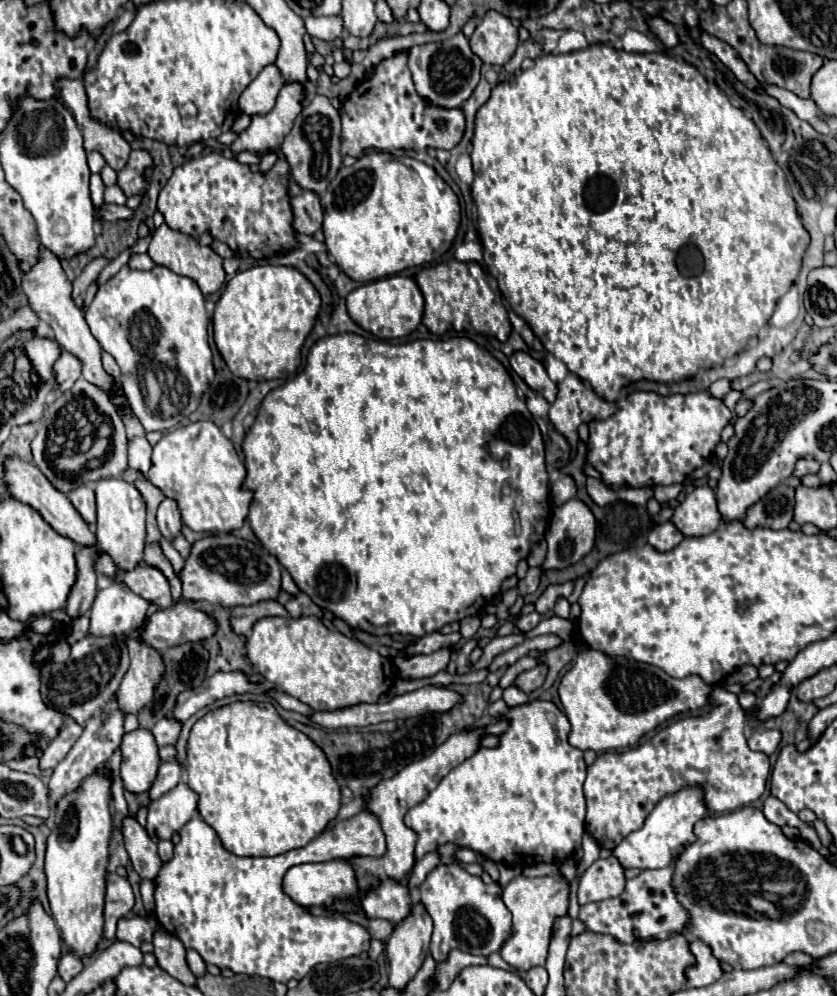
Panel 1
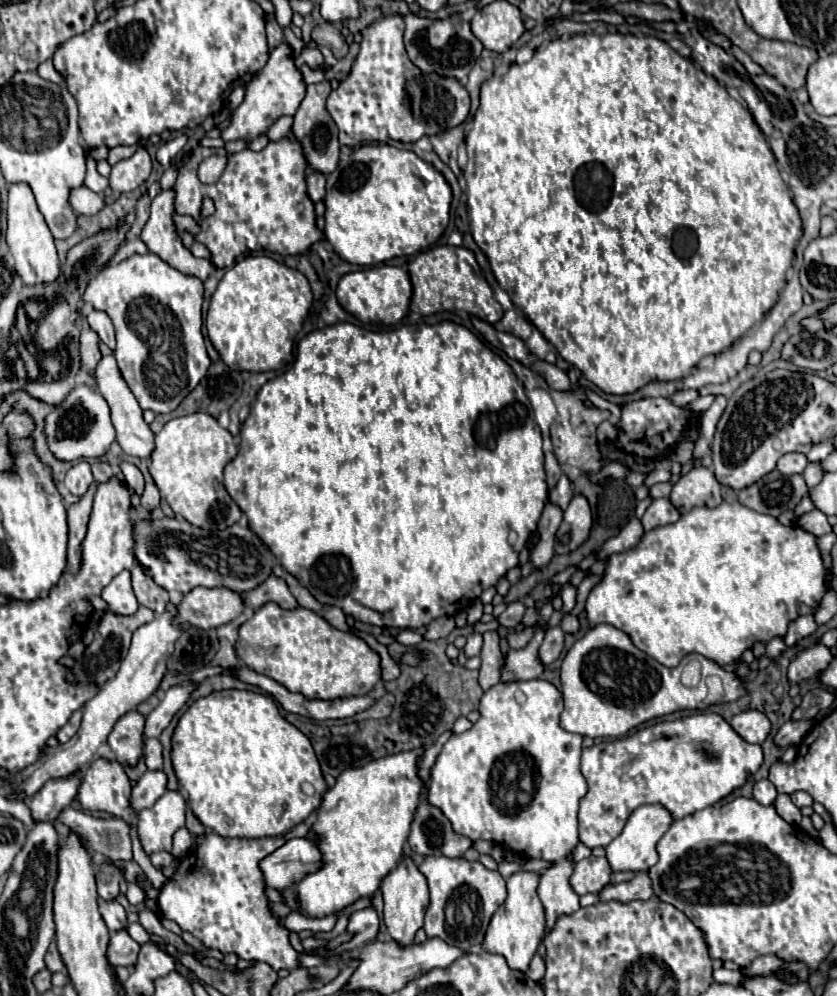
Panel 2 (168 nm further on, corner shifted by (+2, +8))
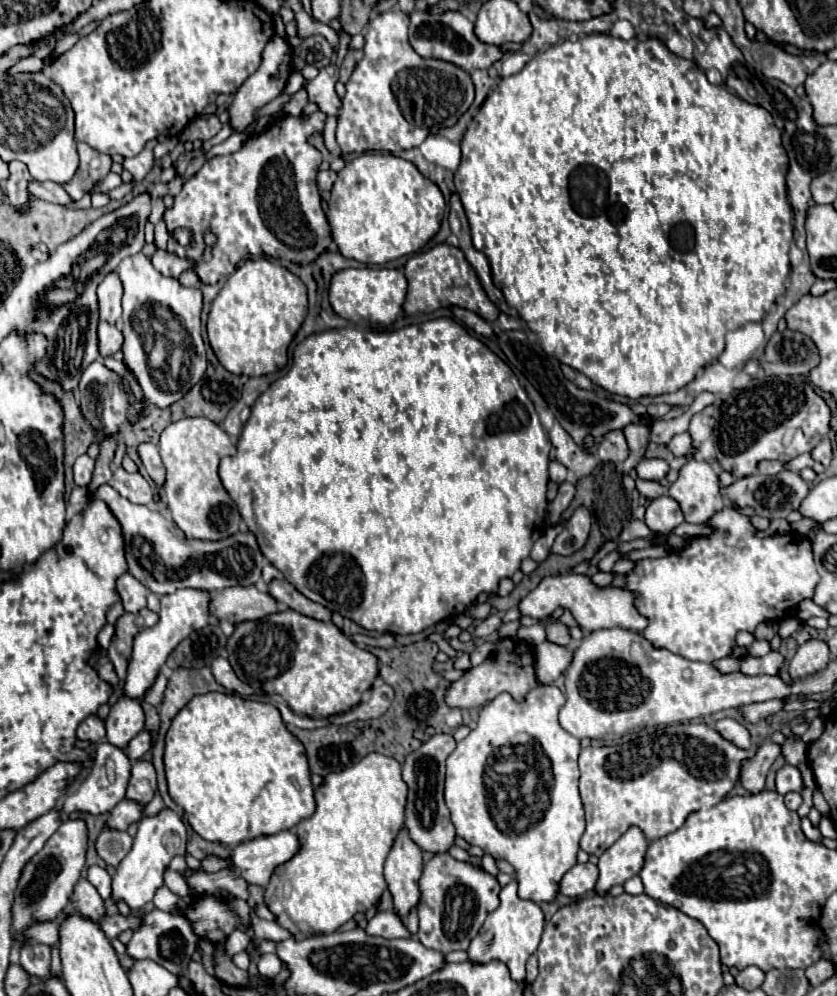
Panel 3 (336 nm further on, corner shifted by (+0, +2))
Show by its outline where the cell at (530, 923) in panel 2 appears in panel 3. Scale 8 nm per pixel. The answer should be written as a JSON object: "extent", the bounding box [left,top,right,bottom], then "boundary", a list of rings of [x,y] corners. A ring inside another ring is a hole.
{"extent":[468,880,544,980],"boundary":[[[512,880],[508,886],[500,892],[500,906],[492,914],[488,914],[482,930],[478,936],[470,942],[468,956],[472,962],[486,964],[490,960],[500,960],[510,968],[510,976],[514,980],[526,978],[526,960],[538,950],[542,932],[544,932],[544,914],[542,908],[532,900],[522,900],[518,896],[518,882]]]}

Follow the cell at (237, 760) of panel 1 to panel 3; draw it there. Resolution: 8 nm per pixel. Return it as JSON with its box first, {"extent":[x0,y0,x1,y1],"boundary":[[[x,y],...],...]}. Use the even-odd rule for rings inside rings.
{"extent":[164,692,316,846],"boundary":[[[222,692],[194,696],[172,720],[166,734],[164,766],[170,796],[184,808],[192,830],[210,842],[236,846],[252,838],[278,834],[294,828],[316,810],[304,746],[288,732],[280,712],[268,702],[256,702],[238,694]]]}

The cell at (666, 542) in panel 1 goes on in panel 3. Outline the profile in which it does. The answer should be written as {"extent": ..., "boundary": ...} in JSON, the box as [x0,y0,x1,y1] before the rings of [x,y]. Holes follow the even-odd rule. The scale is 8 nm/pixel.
{"extent":[644,496,684,548],"boundary":[[[662,496],[662,498],[656,498],[650,502],[650,506],[646,508],[646,518],[644,518],[646,526],[656,532],[656,534],[662,534],[668,538],[668,544],[672,544],[674,548],[680,548],[684,544],[684,540],[680,540],[678,536],[672,534],[672,530],[684,522],[684,516],[682,516],[682,510],[678,506],[678,502],[674,498],[668,498],[668,496]]]}

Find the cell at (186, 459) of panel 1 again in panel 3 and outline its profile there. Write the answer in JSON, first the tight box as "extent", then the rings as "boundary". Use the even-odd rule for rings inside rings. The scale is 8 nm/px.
{"extent":[158,418,242,540],"boundary":[[[184,418],[166,426],[160,434],[158,448],[166,466],[166,480],[162,488],[168,510],[184,534],[200,540],[222,540],[236,534],[242,526],[242,518],[218,476],[220,458],[237,452],[228,434],[208,418]]]}

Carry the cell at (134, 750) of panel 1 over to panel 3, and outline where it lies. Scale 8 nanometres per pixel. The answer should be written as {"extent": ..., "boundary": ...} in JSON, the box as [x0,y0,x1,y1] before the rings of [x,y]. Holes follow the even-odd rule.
{"extent":[106,698,144,750],"boundary":[[[120,698],[106,718],[106,738],[112,746],[126,750],[128,742],[144,728],[144,712],[138,700]]]}

